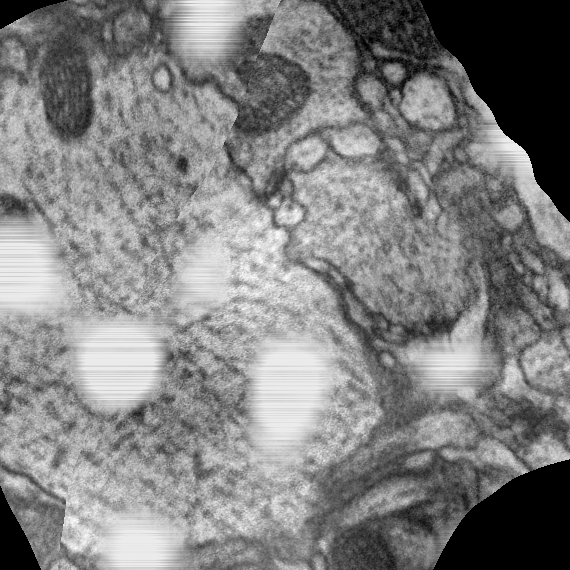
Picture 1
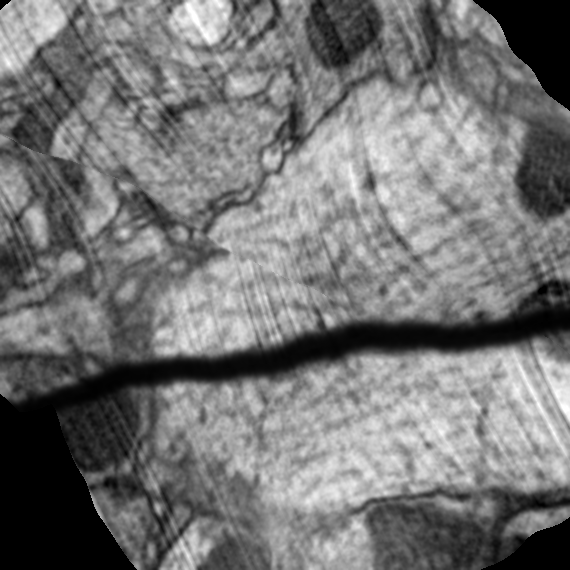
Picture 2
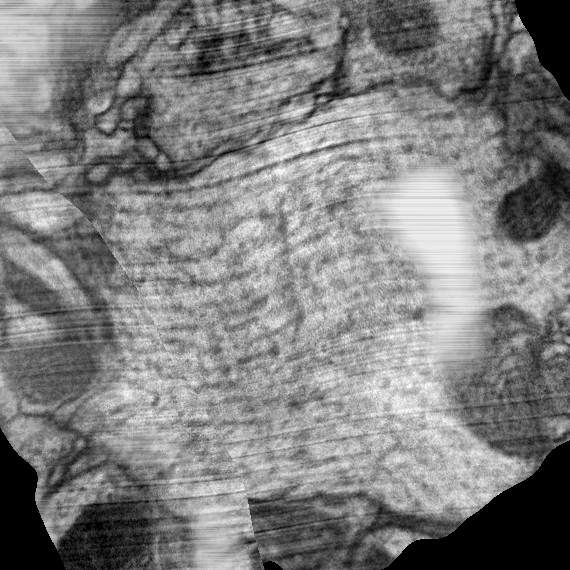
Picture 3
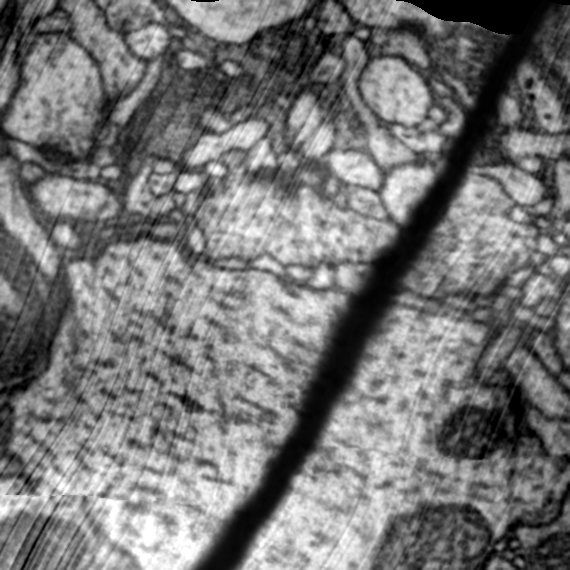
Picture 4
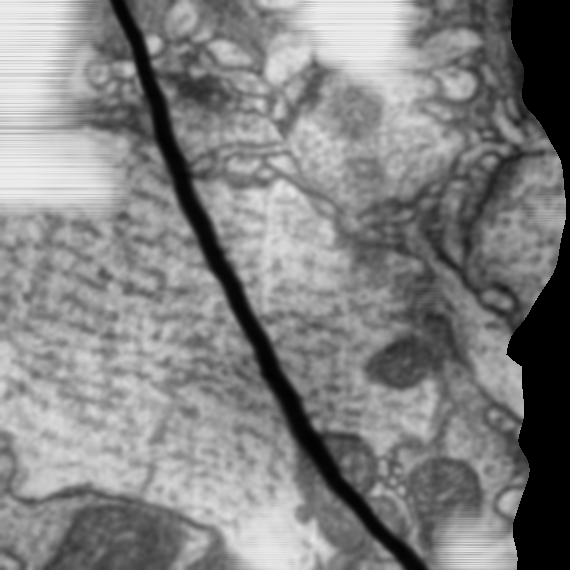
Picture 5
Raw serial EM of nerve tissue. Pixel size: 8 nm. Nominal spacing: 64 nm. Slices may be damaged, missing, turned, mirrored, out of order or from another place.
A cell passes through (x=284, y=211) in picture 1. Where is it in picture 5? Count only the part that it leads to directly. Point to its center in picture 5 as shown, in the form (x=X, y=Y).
(x=237, y=166)

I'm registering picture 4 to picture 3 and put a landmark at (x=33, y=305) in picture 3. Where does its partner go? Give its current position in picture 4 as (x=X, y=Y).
(x=11, y=276)

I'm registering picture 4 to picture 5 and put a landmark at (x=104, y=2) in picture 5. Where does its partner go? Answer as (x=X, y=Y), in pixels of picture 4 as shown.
(x=166, y=112)

